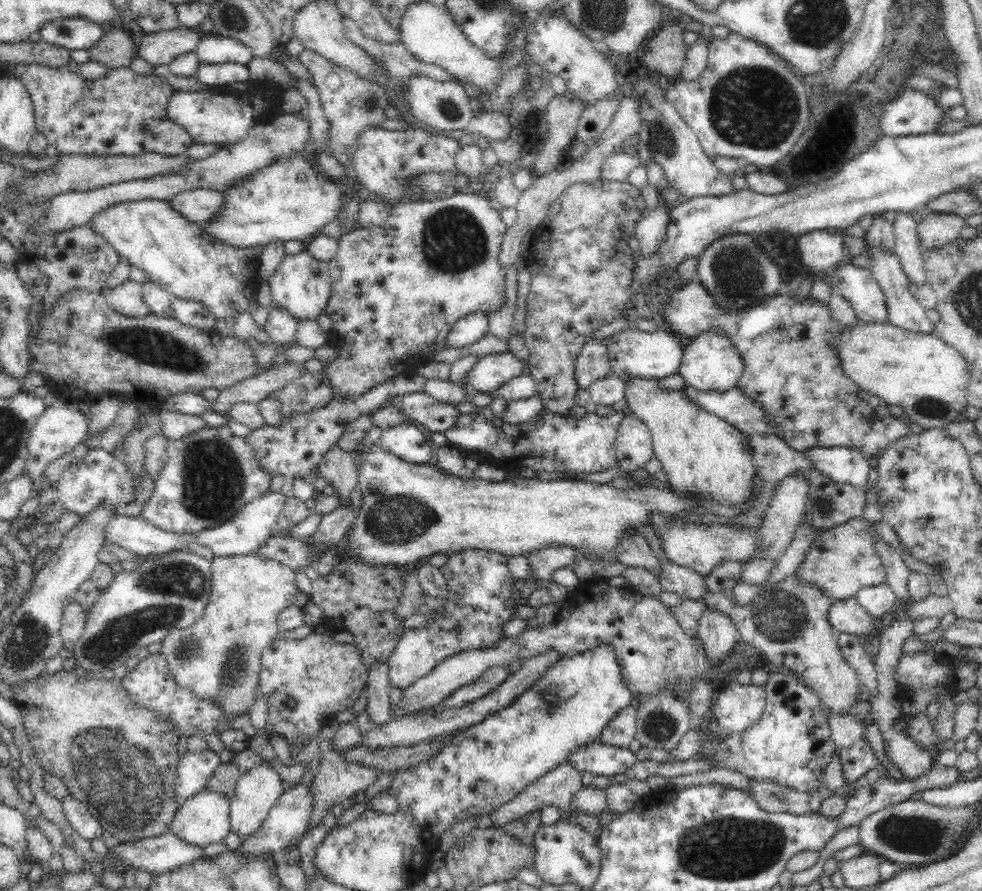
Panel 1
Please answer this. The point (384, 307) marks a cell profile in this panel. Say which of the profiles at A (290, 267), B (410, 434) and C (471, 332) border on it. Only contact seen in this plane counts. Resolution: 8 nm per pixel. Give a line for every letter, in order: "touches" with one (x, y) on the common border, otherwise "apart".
A: touches (329, 287)
B: apart
C: touches (457, 320)

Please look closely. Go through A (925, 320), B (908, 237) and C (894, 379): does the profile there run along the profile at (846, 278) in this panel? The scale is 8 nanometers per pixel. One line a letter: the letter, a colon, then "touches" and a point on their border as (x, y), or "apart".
A: touches (882, 292)
B: apart
C: touches (872, 323)

